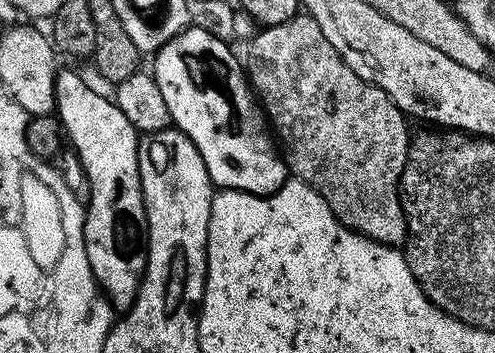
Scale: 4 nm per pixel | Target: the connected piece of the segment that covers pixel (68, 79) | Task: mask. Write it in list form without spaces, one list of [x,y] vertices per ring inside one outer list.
[[[60,68],[55,74],[55,113],[63,127],[66,140],[75,148],[79,165],[87,176],[91,188],[91,198],[86,198],[85,208],[85,251],[89,255],[89,267],[104,297],[111,303],[112,310],[126,311],[131,308],[143,279],[147,266],[147,216],[143,206],[143,192],[139,178],[140,134],[121,115],[110,96],[102,97],[95,89],[90,89],[71,69]]]

